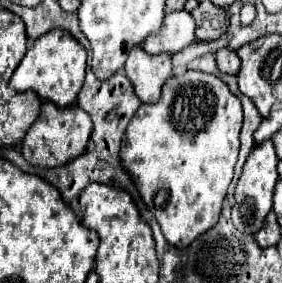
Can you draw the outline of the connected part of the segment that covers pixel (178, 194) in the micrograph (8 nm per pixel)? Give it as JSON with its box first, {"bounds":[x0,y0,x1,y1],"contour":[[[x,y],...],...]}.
{"bounds":[120,70,240,248],"contour":[[[188,70],[184,76],[168,78],[162,88],[160,100],[154,104],[140,104],[140,108],[132,116],[120,148],[120,164],[134,180],[146,208],[158,220],[168,244],[176,248],[186,248],[200,234],[216,226],[238,158],[240,128],[240,100],[228,90],[228,86],[220,78],[198,70]]]}

